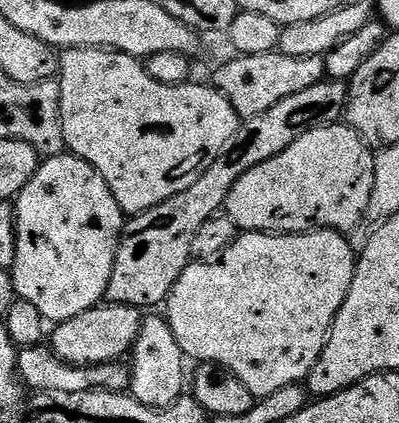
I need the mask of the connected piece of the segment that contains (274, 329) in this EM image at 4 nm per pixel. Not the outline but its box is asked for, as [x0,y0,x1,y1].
[164,228,355,398]

